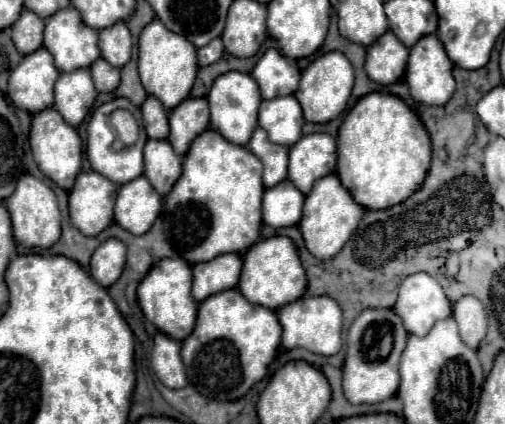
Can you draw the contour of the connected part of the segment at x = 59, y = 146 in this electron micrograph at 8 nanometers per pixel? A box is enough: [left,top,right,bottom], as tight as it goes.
[29,109,83,191]

